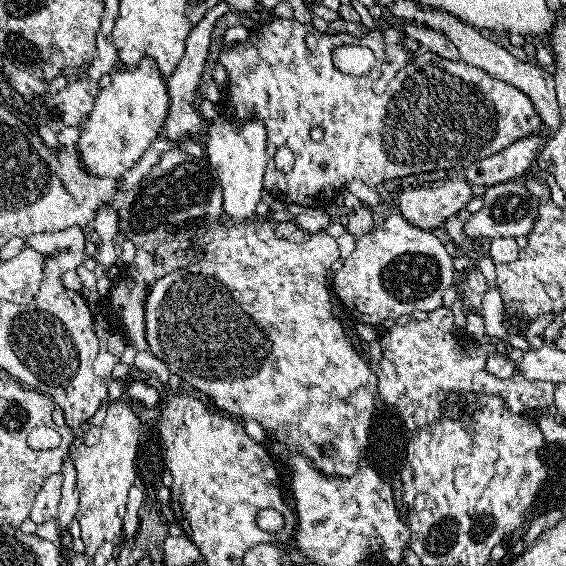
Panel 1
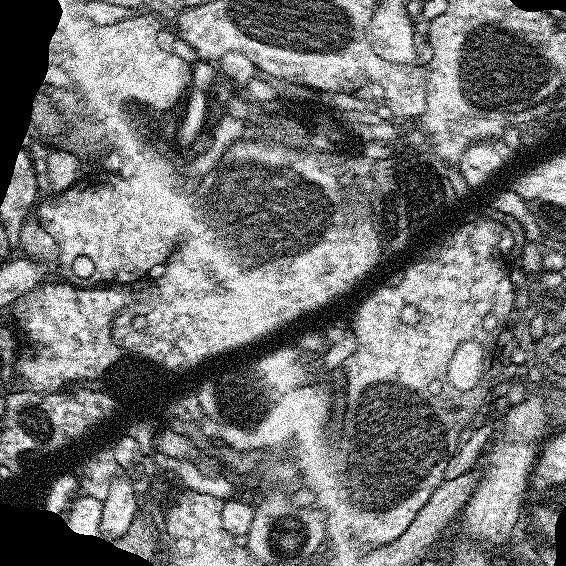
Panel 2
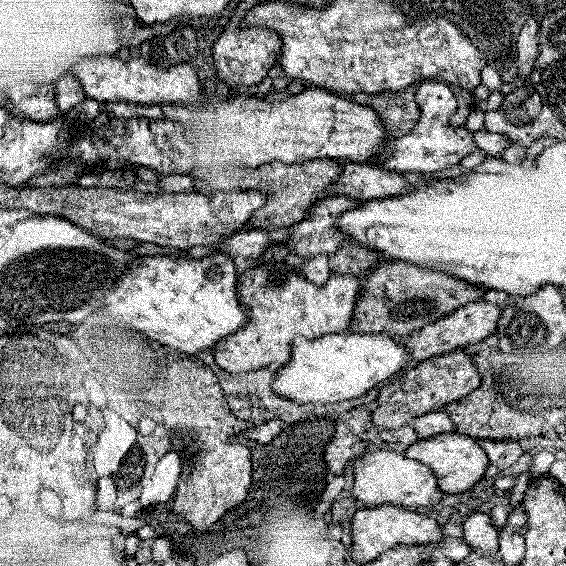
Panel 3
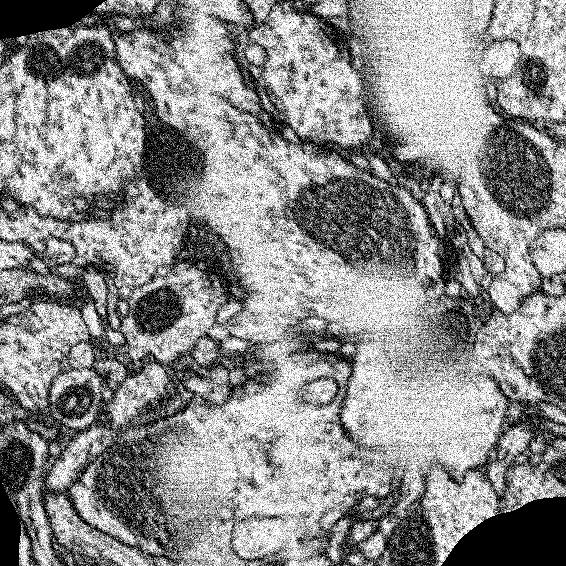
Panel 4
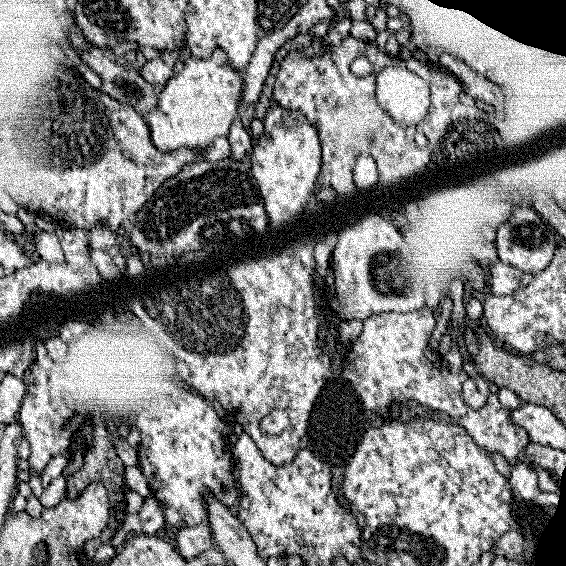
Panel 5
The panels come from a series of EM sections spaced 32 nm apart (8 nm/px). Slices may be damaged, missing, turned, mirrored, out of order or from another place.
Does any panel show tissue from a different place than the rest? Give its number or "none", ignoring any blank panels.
3

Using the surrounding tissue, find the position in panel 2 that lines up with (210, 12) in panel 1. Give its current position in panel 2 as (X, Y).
(531, 219)

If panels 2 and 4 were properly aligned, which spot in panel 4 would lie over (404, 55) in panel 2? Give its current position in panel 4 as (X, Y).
(544, 271)

